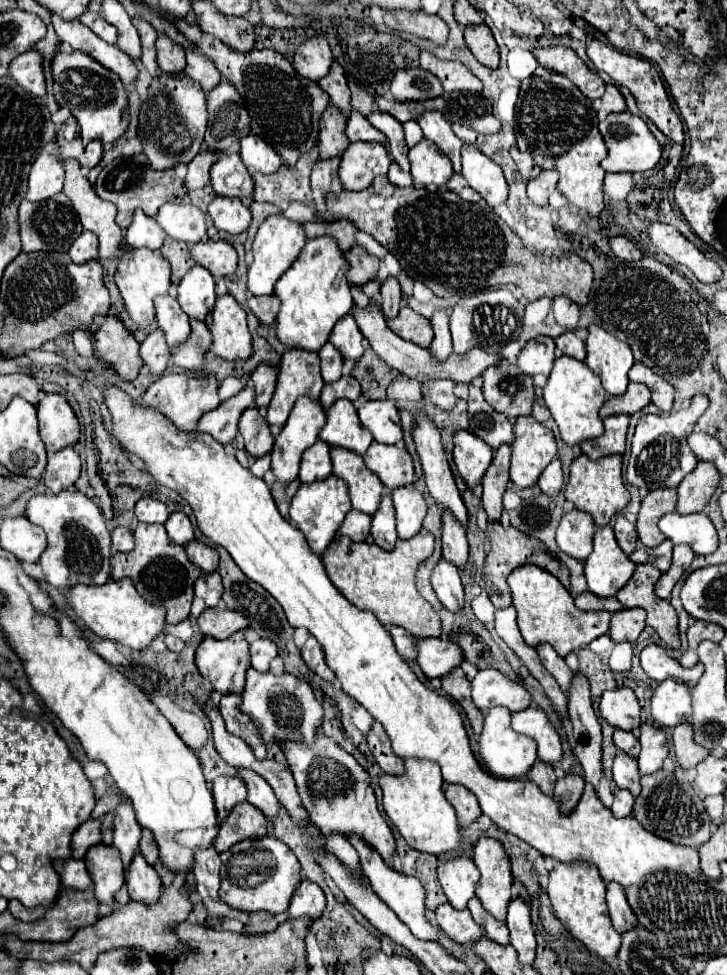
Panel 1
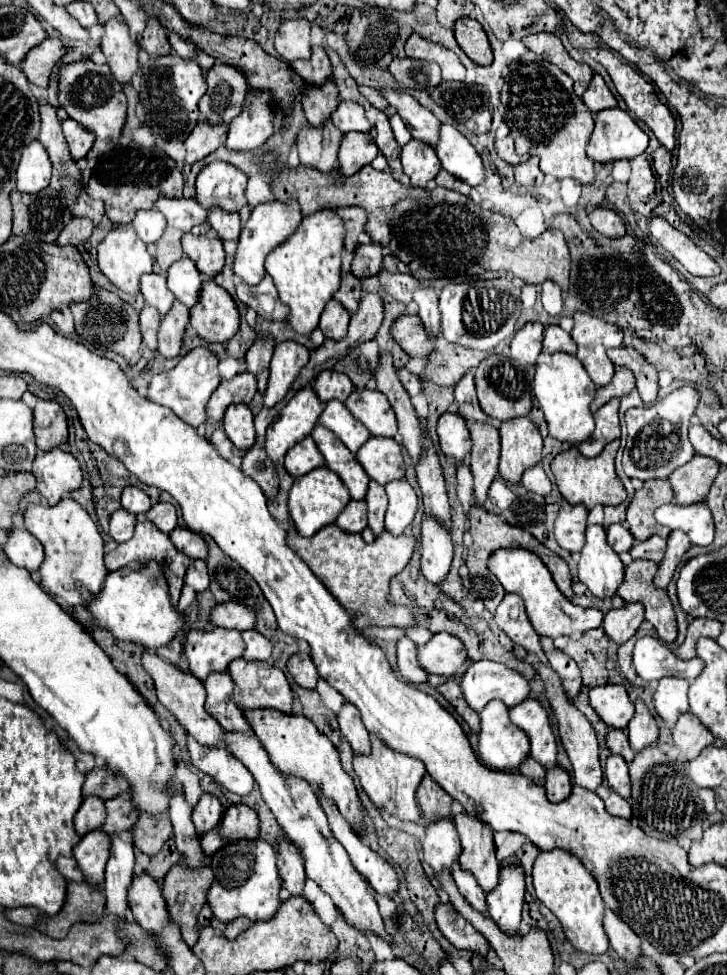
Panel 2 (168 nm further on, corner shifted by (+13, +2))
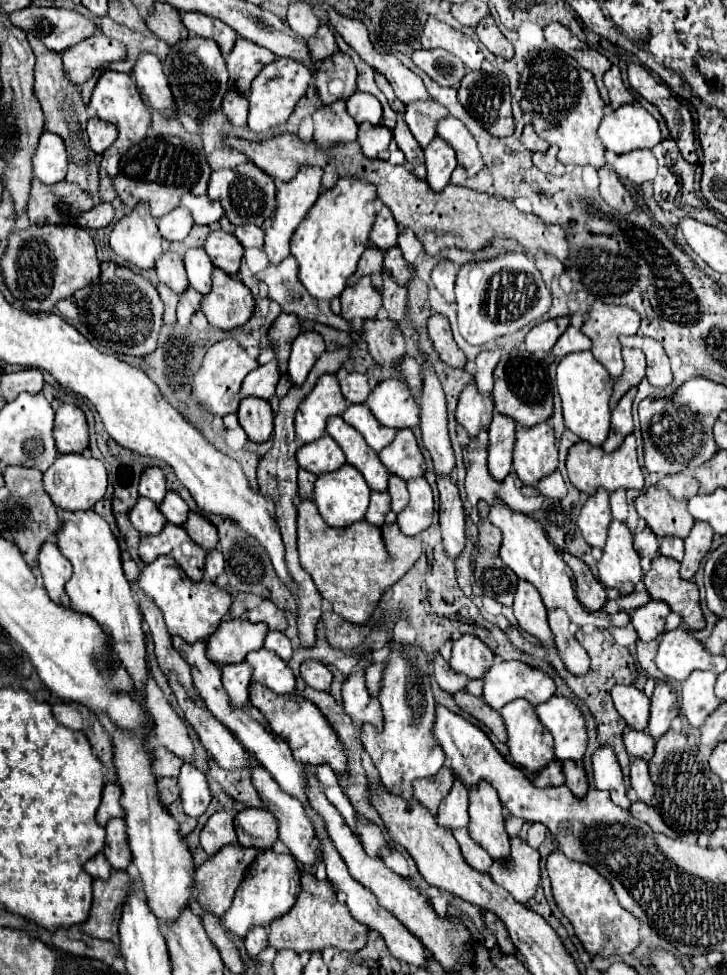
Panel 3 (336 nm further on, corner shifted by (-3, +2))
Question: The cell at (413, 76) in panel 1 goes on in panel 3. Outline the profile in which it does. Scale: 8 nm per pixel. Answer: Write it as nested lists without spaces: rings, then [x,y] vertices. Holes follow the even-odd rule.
[[[444,49],[414,51],[412,61],[416,67],[420,67],[428,77],[432,77],[442,87],[454,87],[466,75],[462,61],[452,53],[446,53]]]

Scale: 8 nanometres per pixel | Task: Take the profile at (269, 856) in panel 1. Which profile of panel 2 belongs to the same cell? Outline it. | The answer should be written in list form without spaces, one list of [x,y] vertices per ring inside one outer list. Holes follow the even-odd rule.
[[[262,839],[236,841],[212,855],[214,883],[208,891],[208,905],[218,921],[228,923],[224,933],[228,939],[236,939],[244,929],[252,925],[252,921],[268,921],[274,917],[280,905],[278,891],[282,885],[276,869],[276,857],[278,853],[272,849],[272,845]]]

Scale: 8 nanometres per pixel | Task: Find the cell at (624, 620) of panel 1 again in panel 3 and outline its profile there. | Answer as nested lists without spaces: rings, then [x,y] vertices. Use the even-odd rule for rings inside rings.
[[[650,601],[644,607],[636,609],[630,615],[630,623],[638,633],[640,641],[652,641],[656,639],[666,625],[666,615],[670,613],[670,607],[664,601]]]

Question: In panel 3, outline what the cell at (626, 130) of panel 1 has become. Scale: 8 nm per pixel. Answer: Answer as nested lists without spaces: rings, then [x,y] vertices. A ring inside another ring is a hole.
[[[636,103],[610,111],[600,123],[598,137],[604,149],[616,155],[636,149],[654,149],[662,139],[658,121]]]

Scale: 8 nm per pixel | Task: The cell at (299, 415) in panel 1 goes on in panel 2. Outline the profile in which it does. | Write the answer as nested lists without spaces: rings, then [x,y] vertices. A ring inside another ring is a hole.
[[[312,387],[300,389],[280,415],[268,425],[266,431],[266,453],[272,461],[280,461],[288,449],[302,441],[314,429],[318,417],[324,411],[324,403],[318,399]]]

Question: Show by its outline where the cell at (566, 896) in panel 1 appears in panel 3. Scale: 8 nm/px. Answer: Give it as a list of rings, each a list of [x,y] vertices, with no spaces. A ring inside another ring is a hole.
[[[560,849],[550,853],[546,867],[552,883],[554,901],[572,923],[576,937],[582,941],[584,949],[592,955],[602,955],[602,957],[632,953],[632,949],[640,941],[638,937],[640,921],[636,921],[636,917],[616,901],[610,882],[588,863],[578,863],[568,859],[564,853],[560,853]]]

